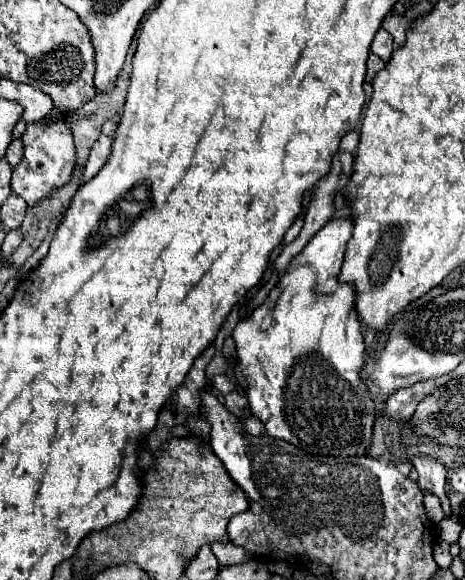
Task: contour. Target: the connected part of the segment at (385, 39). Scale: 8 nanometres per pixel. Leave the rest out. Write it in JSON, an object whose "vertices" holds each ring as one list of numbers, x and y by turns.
{"vertices":[[381,28,377,32,377,36,375,36,373,44,371,44,371,52,377,54,383,62,387,62,391,58,391,54,393,54,393,38,391,38,391,34,387,30]]}

